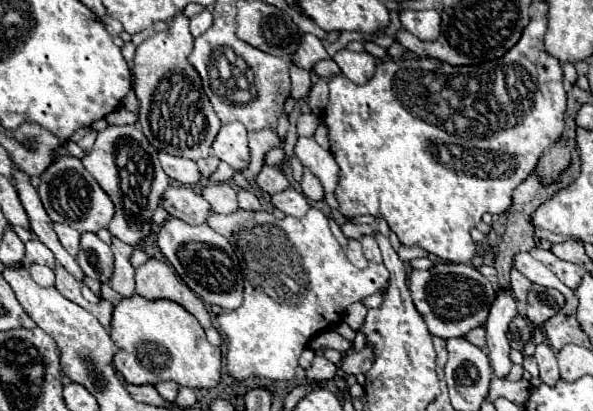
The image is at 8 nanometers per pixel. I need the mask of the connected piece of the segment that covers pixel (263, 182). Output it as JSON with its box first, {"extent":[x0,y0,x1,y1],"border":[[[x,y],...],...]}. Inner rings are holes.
{"extent":[255,165,291,195],"border":[[[265,165],[265,167],[261,169],[261,173],[257,175],[255,183],[259,185],[261,191],[265,191],[265,193],[269,193],[269,195],[279,193],[279,191],[291,187],[289,179],[287,179],[279,169],[277,169],[277,167],[269,167],[269,165]]]}

